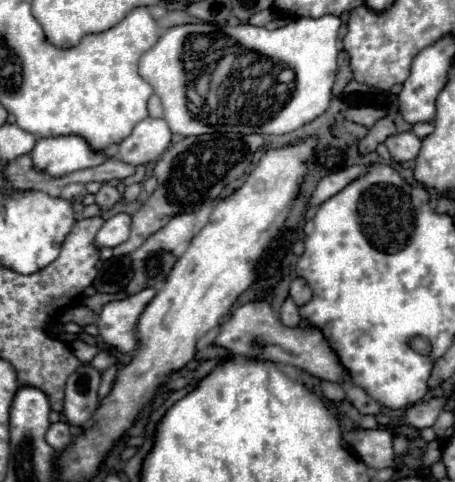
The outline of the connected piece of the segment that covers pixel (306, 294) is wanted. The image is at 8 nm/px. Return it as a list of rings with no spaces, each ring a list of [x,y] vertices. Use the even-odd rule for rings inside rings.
[[[294,278],[292,284],[290,284],[290,298],[296,302],[296,306],[306,304],[310,300],[310,296],[312,296],[312,290],[306,284],[306,280],[304,278]]]

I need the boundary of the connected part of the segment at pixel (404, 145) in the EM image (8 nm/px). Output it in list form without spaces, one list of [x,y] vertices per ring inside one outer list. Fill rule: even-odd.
[[[400,132],[400,134],[390,136],[384,144],[388,146],[394,160],[404,162],[404,160],[414,160],[418,156],[422,140],[414,132]]]

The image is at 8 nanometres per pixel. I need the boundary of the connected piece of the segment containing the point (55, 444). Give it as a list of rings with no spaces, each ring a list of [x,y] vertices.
[[[56,422],[48,428],[46,432],[46,442],[56,450],[62,452],[70,442],[72,442],[72,434],[70,434],[70,426],[66,422]]]

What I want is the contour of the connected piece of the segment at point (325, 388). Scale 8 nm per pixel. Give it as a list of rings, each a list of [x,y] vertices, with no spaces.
[[[322,380],[322,382],[320,382],[320,388],[322,388],[322,394],[324,394],[328,400],[332,400],[332,402],[344,400],[344,390],[342,390],[340,386],[336,386],[336,384]]]

